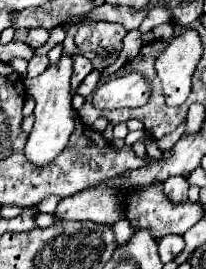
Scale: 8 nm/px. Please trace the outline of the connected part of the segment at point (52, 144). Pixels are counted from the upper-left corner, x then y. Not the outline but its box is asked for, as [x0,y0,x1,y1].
[25,54,83,166]

